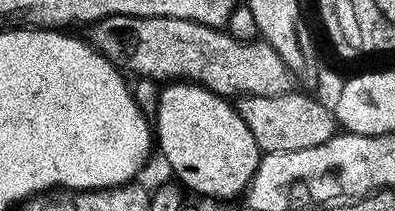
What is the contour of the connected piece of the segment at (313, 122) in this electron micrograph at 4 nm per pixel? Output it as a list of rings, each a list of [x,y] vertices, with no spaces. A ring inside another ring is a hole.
[[[292,89],[277,97],[257,97],[244,95],[238,100],[237,110],[240,117],[249,125],[253,141],[257,141],[263,153],[293,153],[293,149],[313,149],[313,145],[325,145],[337,134],[334,110],[318,103],[311,95],[298,95]]]

